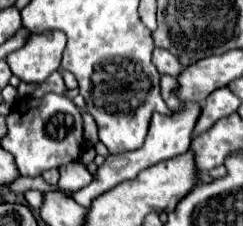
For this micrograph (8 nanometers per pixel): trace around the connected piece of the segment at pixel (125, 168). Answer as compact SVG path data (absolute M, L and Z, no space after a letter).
M182 102L184 104L184 110L178 112L178 114L172 114L172 116L162 116L162 114L154 114L152 116L152 122L150 122L150 130L148 130L148 136L146 136L146 142L138 148L138 150L132 150L132 152L124 152L124 154L116 154L116 156L108 156L104 160L102 166L98 166L92 182L80 190L76 190L76 194L72 196L76 200L76 204L88 208L92 198L104 194L106 190L110 190L112 186L124 182L124 180L132 180L136 178L142 170L158 164L158 162L164 162L164 160L170 160L174 156L180 156L184 152L188 152L190 148L190 140L192 140L192 132L194 132L194 126L196 126L196 118L200 116L200 106L196 102L188 104L188 102Z

